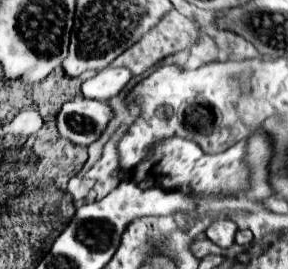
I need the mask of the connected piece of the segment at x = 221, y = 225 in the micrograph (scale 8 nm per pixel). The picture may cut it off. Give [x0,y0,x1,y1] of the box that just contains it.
[206,219,238,247]

